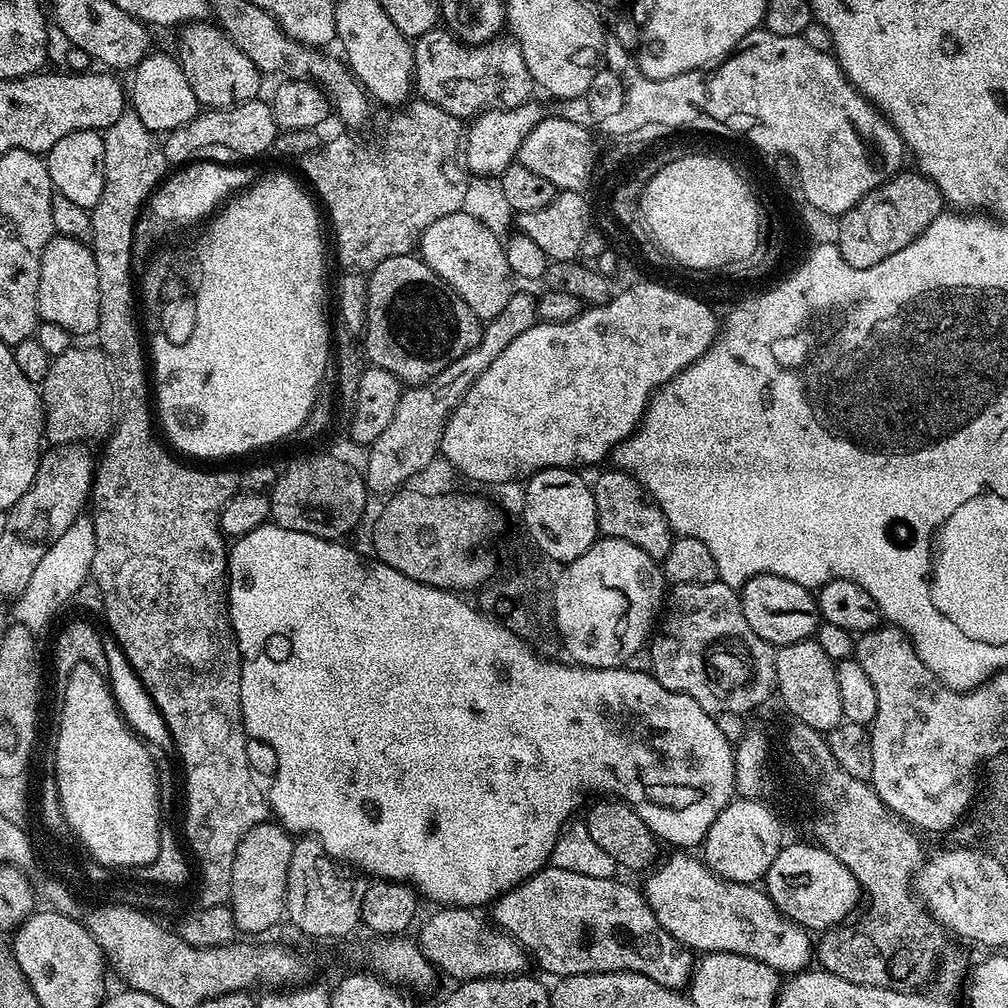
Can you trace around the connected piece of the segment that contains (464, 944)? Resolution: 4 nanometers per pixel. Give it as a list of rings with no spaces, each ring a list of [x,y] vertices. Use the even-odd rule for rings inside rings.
[[[444,906],[436,911],[438,912],[430,915],[421,926],[416,941],[420,945],[424,956],[441,973],[446,972],[454,977],[455,981],[463,982],[465,980],[484,979],[490,976],[521,975],[527,969],[525,966],[526,962],[528,963],[528,955],[524,948],[508,933],[501,931],[491,923],[486,924],[471,909]]]

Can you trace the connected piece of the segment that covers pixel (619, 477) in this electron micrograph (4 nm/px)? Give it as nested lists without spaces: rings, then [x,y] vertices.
[[[611,471],[604,472],[597,480],[591,481],[599,535],[630,542],[630,546],[638,546],[638,550],[646,550],[646,554],[650,554],[652,560],[664,561],[666,554],[670,554],[670,546],[674,539],[666,514],[631,472]]]

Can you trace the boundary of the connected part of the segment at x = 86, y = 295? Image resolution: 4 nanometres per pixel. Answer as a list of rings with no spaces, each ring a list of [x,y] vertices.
[[[53,235],[42,254],[38,278],[38,306],[36,311],[43,322],[54,322],[73,337],[93,335],[98,326],[100,294],[98,292],[98,266],[91,247],[83,239]]]

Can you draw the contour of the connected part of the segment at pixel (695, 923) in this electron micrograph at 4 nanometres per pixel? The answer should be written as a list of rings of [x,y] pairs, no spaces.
[[[676,850],[672,857],[663,864],[657,863],[647,873],[648,881],[642,884],[642,891],[648,900],[650,910],[654,910],[654,918],[666,929],[674,939],[689,950],[700,954],[709,952],[733,952],[754,958],[758,962],[766,962],[775,972],[795,974],[805,971],[814,960],[814,940],[805,929],[790,918],[786,918],[774,906],[767,891],[752,884],[737,884],[714,875],[705,867],[703,859],[687,856],[687,851]]]

